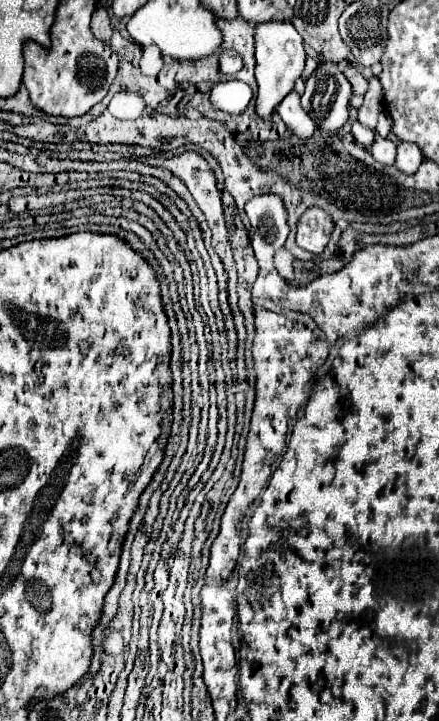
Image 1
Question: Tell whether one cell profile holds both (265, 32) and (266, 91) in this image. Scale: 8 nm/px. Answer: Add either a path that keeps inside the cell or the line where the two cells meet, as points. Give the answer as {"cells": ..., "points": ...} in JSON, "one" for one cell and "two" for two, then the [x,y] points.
{"cells":"one","points":[[274,61]]}

